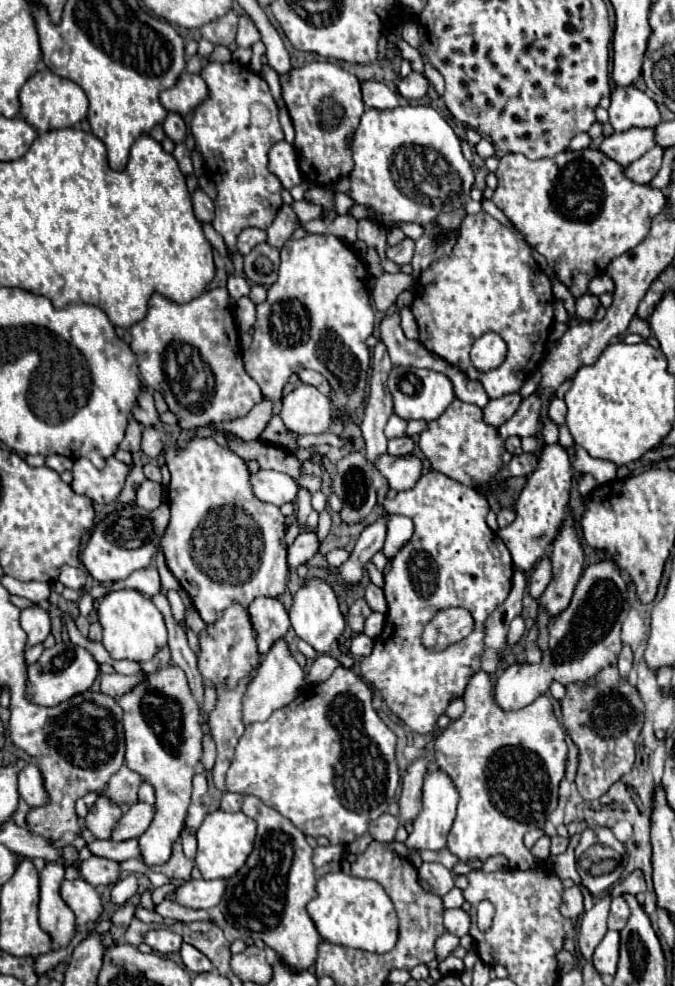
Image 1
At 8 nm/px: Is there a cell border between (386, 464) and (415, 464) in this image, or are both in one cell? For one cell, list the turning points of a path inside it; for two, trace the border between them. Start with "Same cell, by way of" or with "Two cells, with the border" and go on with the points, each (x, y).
Same cell, by way of (386, 470)

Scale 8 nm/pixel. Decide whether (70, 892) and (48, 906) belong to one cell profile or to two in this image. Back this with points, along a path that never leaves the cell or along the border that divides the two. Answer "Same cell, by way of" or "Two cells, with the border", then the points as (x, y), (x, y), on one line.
Two cells, with the border (64, 879), (59, 887), (59, 893), (61, 894), (61, 899), (67, 903), (75, 914), (77, 925), (80, 928)

